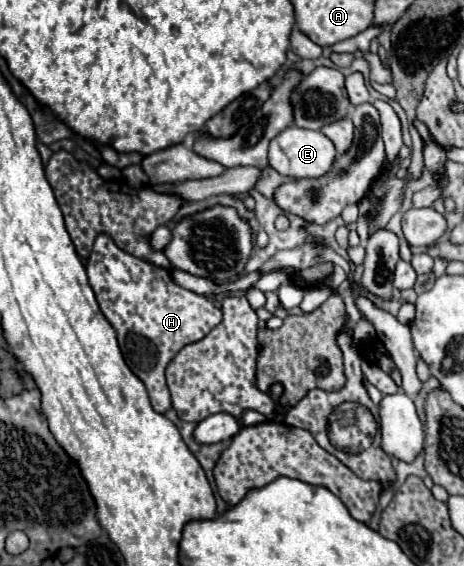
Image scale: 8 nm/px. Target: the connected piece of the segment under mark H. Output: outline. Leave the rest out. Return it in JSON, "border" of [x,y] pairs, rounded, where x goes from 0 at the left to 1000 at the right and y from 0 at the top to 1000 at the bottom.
{"border":[[[231,413],[205,420],[205,435],[188,459],[188,488],[222,558],[252,587],[269,640],[313,678],[330,721],[351,731],[369,721],[356,647],[394,611],[433,601],[459,576],[468,576],[481,558],[476,548],[459,530],[377,502],[369,477],[338,473],[325,463],[252,438]]]}

